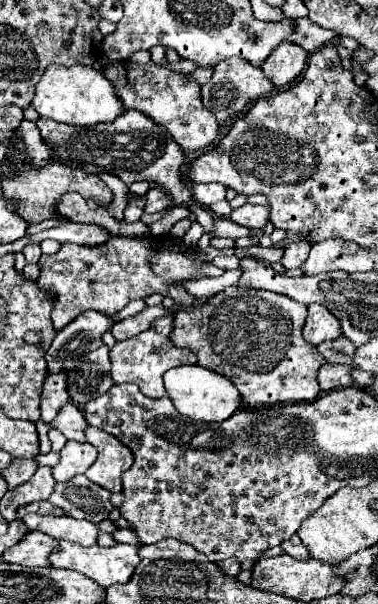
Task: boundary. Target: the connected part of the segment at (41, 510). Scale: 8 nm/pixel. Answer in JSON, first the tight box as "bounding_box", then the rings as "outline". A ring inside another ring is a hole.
{"bounding_box":[17,501,53,519],"outline":[[[37,501],[33,505],[25,505],[25,509],[17,511],[17,517],[21,519],[27,513],[39,513],[39,515],[51,515],[53,513],[53,505],[49,501]]]}

